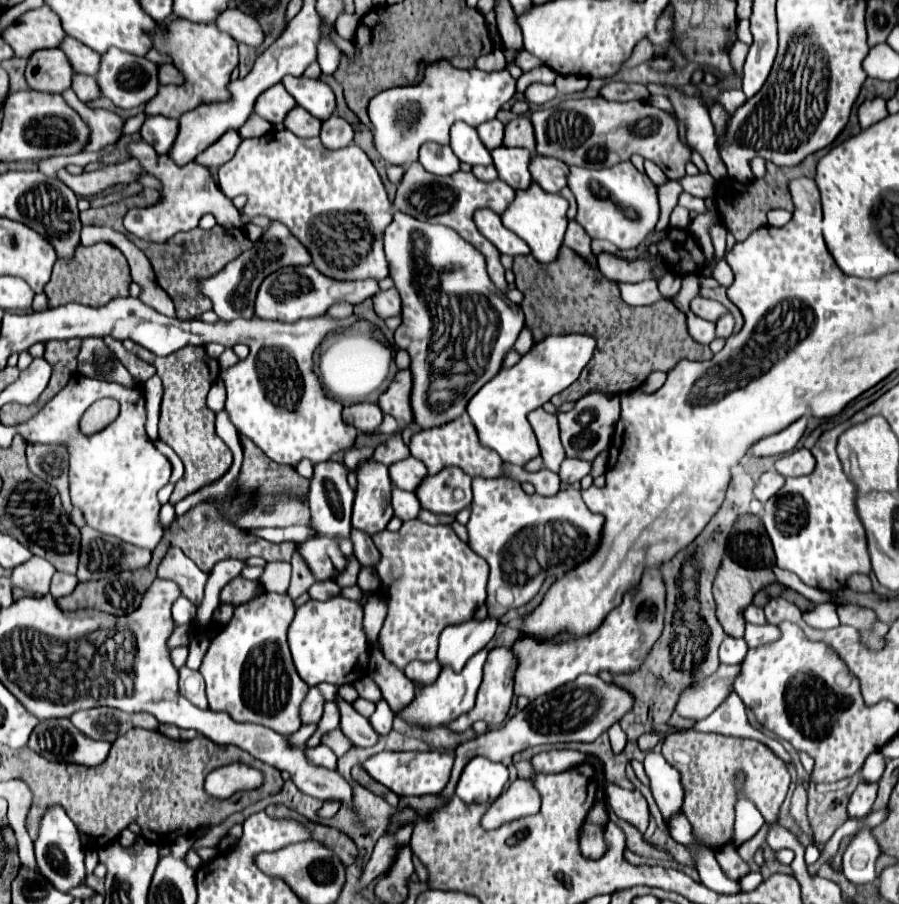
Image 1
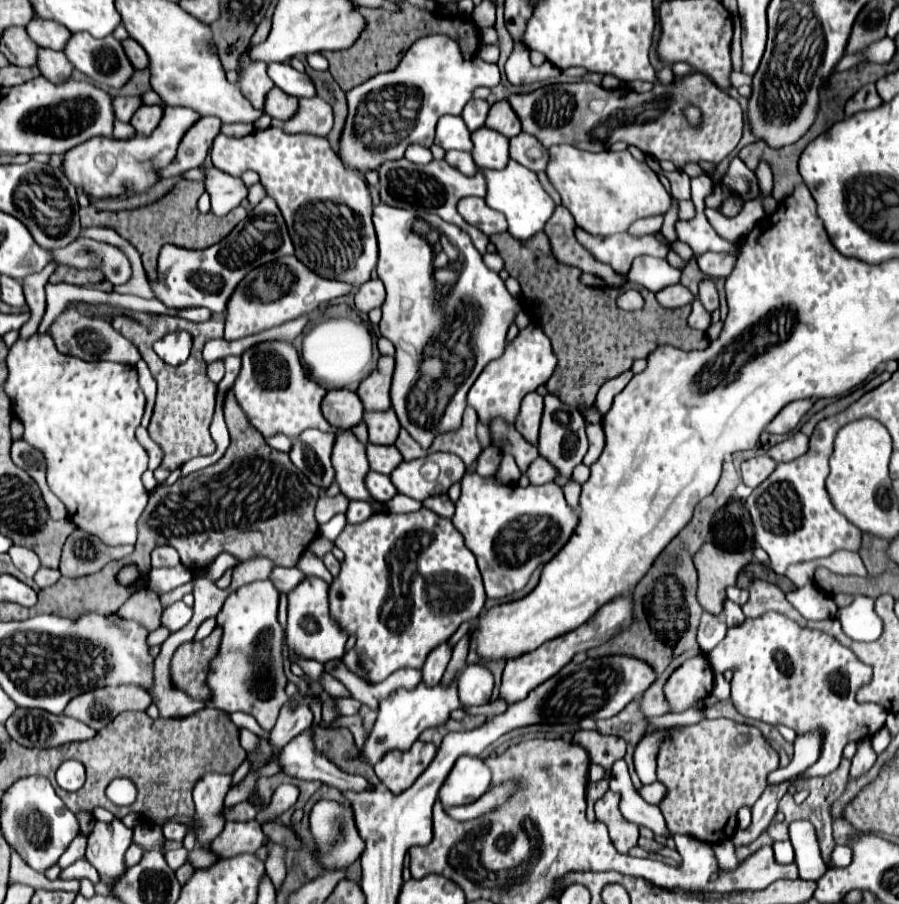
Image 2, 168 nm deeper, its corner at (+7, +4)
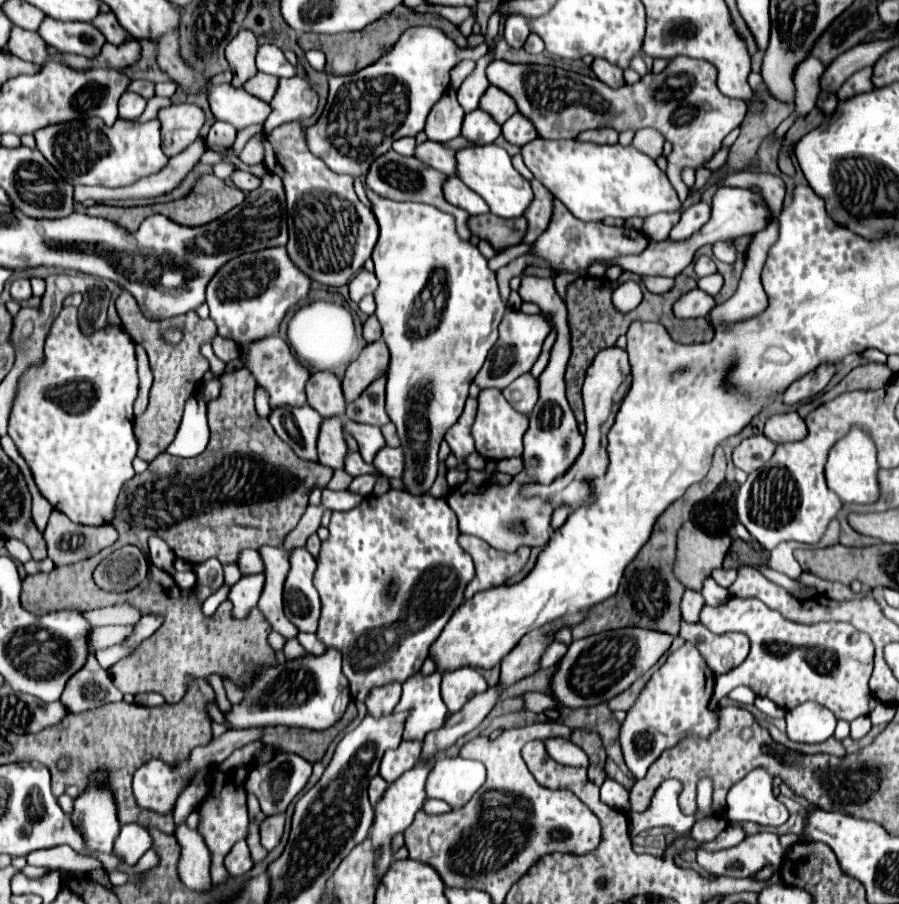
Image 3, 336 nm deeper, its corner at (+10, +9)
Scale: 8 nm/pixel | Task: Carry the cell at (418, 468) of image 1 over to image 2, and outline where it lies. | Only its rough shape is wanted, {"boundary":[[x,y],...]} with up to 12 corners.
{"boundary":[[367,443],[373,471],[389,475],[403,461],[393,445]]}

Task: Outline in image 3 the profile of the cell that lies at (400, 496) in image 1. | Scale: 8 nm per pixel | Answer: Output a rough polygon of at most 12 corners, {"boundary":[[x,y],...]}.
{"boundary":[[358,452],[346,456],[346,472],[356,478],[376,474],[372,464],[366,464]]}

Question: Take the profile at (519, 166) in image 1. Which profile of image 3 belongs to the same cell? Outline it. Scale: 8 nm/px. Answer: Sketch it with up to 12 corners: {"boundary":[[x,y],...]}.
{"boundary":[[478,108],[464,116],[462,136],[474,146],[500,136],[494,118]]}

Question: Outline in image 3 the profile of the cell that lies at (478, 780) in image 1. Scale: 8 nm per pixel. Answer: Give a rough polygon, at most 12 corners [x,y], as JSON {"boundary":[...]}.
{"boundary":[[462,756],[430,772],[428,798],[462,808],[486,768]]}

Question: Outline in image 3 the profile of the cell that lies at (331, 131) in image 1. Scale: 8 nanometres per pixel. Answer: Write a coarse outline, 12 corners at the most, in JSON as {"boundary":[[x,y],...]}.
{"boundary":[[298,76],[280,80],[264,122],[270,132],[312,118],[318,94]]}

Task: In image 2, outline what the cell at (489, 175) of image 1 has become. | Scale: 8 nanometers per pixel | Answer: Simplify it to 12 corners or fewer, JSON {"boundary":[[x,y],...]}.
{"boundary":[[445,151],[445,161],[463,175],[477,173],[471,153]]}

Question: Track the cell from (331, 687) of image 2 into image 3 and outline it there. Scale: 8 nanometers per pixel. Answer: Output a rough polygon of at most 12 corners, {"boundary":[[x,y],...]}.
{"boundary":[[286,640],[286,660],[308,654],[298,640]]}

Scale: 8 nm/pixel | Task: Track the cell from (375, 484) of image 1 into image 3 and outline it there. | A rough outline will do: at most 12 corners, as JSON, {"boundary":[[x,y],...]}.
{"boundary":[[338,416],[326,418],[318,436],[318,458],[344,470],[348,446]]}

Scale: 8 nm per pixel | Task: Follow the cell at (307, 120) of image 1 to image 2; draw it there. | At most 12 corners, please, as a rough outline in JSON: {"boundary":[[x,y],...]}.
{"boundary":[[273,87],[265,97],[265,113],[289,119],[297,111],[297,97]]}

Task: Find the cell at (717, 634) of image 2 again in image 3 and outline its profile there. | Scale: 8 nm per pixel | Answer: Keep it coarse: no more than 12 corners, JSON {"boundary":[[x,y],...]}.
{"boundary":[[686,590],[682,598],[682,618],[688,624],[700,622],[704,598]]}

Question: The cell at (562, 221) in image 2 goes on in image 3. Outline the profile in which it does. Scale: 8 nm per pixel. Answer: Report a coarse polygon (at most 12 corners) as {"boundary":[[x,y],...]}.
{"boundary":[[532,180],[534,204],[526,244],[534,244],[554,214],[554,196]]}

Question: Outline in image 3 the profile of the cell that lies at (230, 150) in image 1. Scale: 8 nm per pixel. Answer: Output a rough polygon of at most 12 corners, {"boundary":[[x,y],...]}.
{"boundary":[[196,104],[158,112],[162,150],[168,158],[186,150],[204,126]]}

